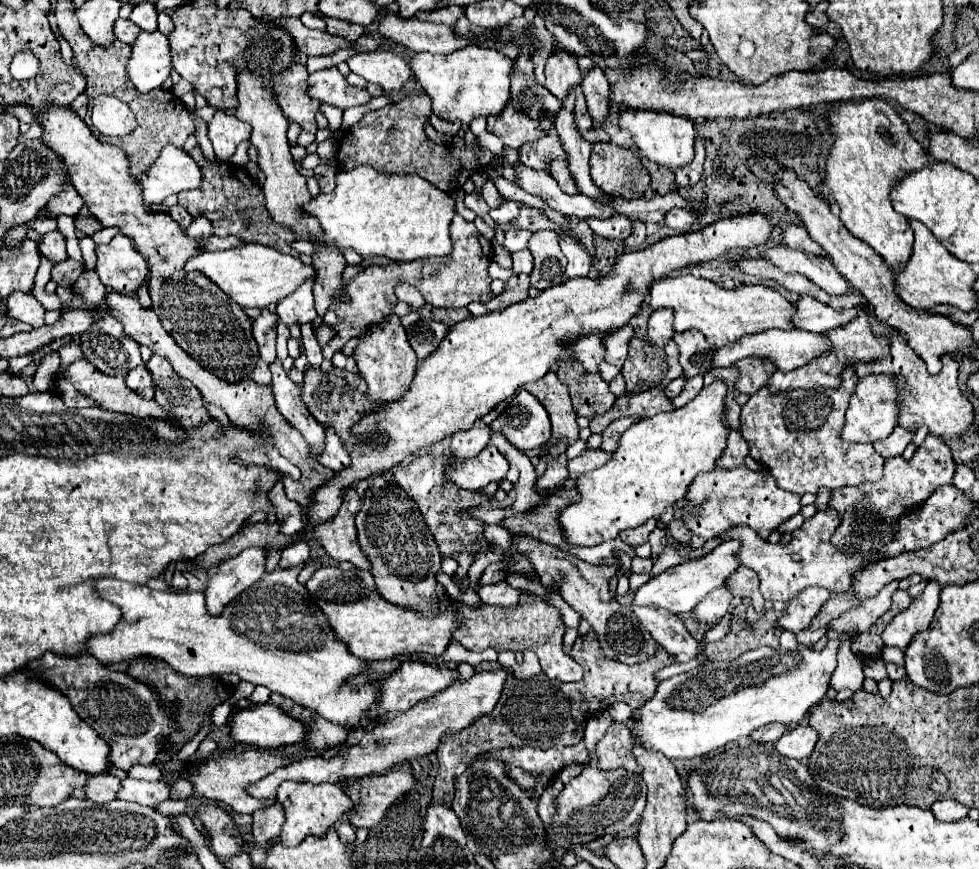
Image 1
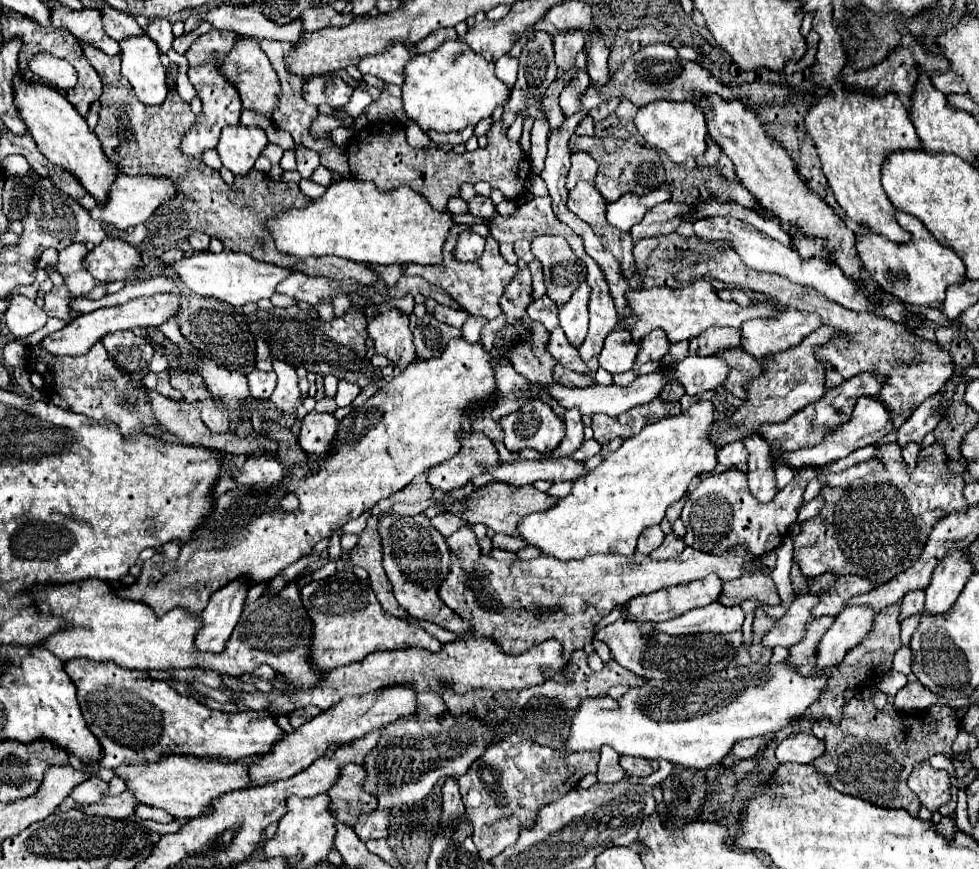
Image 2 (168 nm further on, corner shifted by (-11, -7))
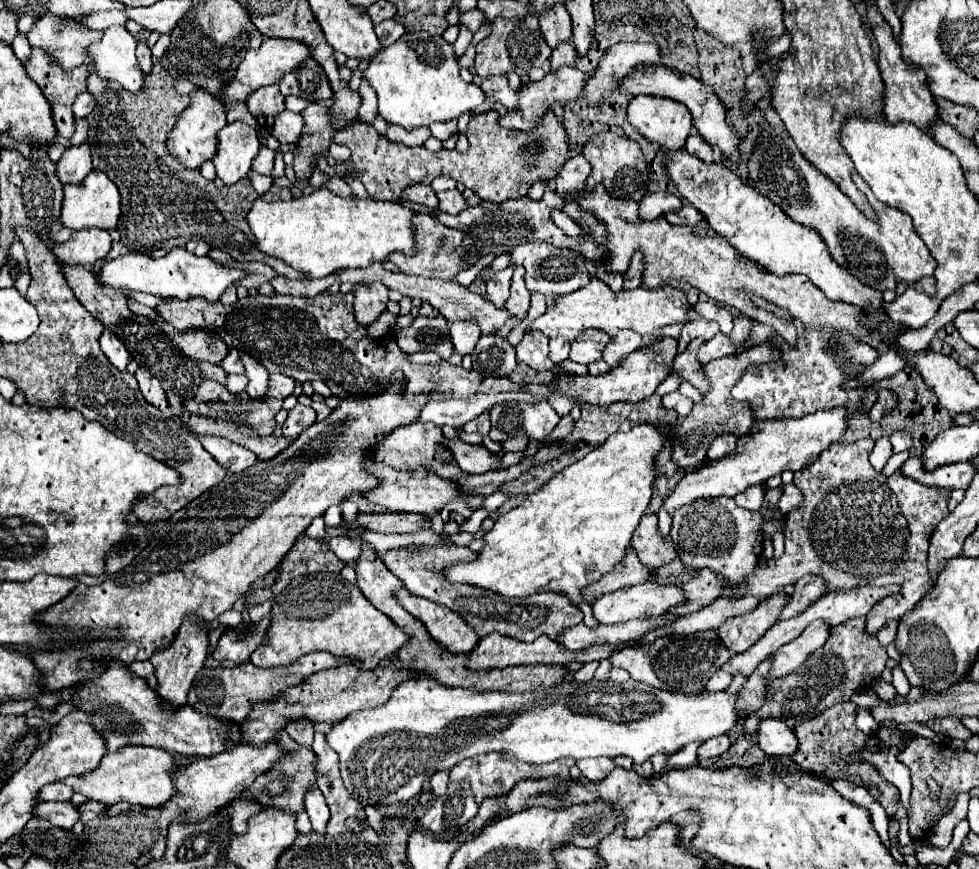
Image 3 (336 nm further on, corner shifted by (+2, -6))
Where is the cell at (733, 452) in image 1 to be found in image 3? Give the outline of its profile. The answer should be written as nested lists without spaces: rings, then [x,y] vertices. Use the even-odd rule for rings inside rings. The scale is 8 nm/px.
[[[730,432],[720,434],[720,436],[710,444],[710,448],[708,448],[708,458],[710,458],[710,460],[718,460],[720,456],[726,456],[728,450],[732,452],[734,446],[736,446],[736,436],[734,436],[734,434],[730,434]]]

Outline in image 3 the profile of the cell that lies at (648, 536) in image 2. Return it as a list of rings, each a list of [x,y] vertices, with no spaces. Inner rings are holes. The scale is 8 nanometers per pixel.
[[[656,514],[642,516],[638,524],[638,532],[634,532],[634,538],[632,538],[632,548],[636,550],[638,558],[652,570],[658,570],[670,564],[676,556],[670,538],[664,538],[658,532]]]

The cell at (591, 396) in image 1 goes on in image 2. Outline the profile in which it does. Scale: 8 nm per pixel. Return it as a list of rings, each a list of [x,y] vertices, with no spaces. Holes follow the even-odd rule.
[[[555,367],[553,373],[555,373],[555,379],[557,379],[559,383],[567,385],[567,387],[589,387],[589,385],[595,385],[595,379],[593,379],[593,377],[567,371],[565,367]]]

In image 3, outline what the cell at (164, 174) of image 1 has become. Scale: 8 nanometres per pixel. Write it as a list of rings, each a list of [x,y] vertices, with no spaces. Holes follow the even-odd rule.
[[[92,170],[80,184],[64,186],[64,200],[60,222],[70,230],[84,230],[84,228],[102,228],[110,230],[116,228],[120,218],[120,192],[116,184],[100,170]]]

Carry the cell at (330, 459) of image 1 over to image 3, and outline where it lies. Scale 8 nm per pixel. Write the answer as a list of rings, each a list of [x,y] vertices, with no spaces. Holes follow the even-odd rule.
[[[296,404],[296,406],[288,412],[286,422],[282,424],[282,434],[284,434],[284,436],[290,436],[290,438],[296,438],[302,430],[306,430],[308,426],[312,426],[314,422],[316,422],[316,412],[314,412],[314,408]]]

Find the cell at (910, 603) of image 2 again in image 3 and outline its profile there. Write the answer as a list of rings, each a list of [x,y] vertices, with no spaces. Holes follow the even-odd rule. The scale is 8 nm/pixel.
[[[890,620],[888,626],[878,632],[878,640],[880,640],[880,646],[882,646],[882,648],[886,648],[888,644],[894,642],[894,638],[896,638],[896,628],[898,628],[898,622],[896,622],[896,620]]]

